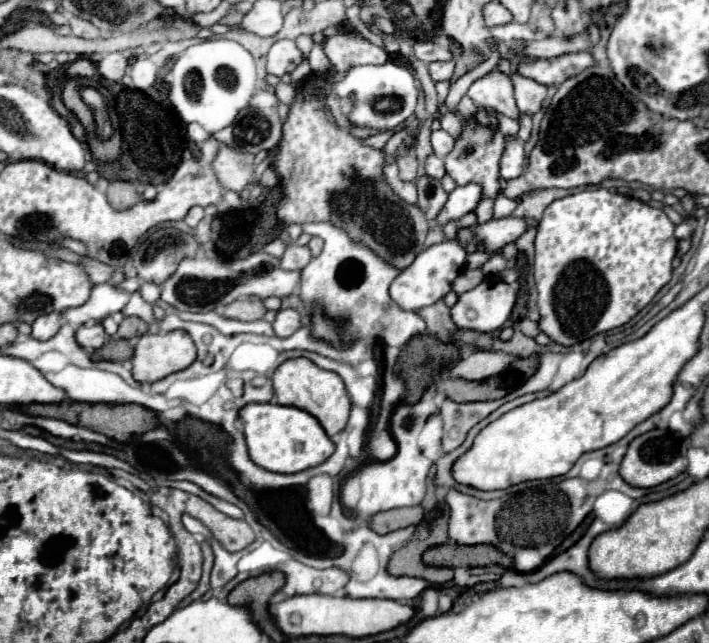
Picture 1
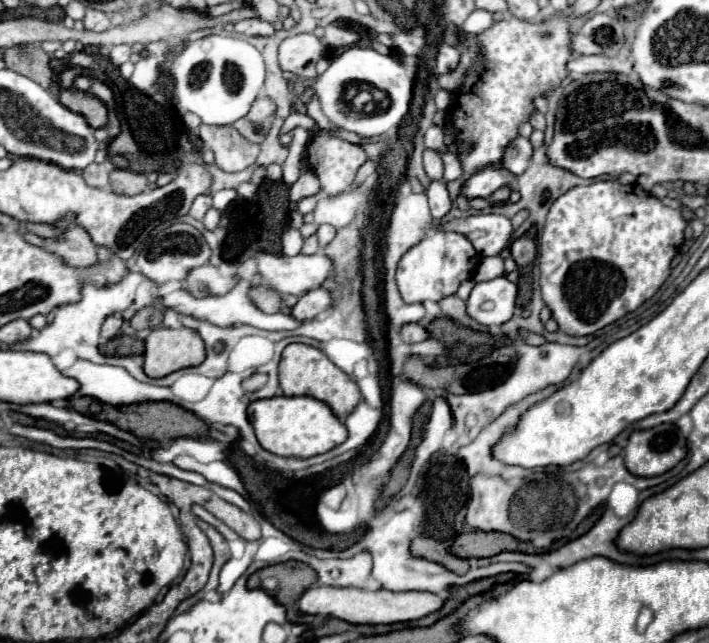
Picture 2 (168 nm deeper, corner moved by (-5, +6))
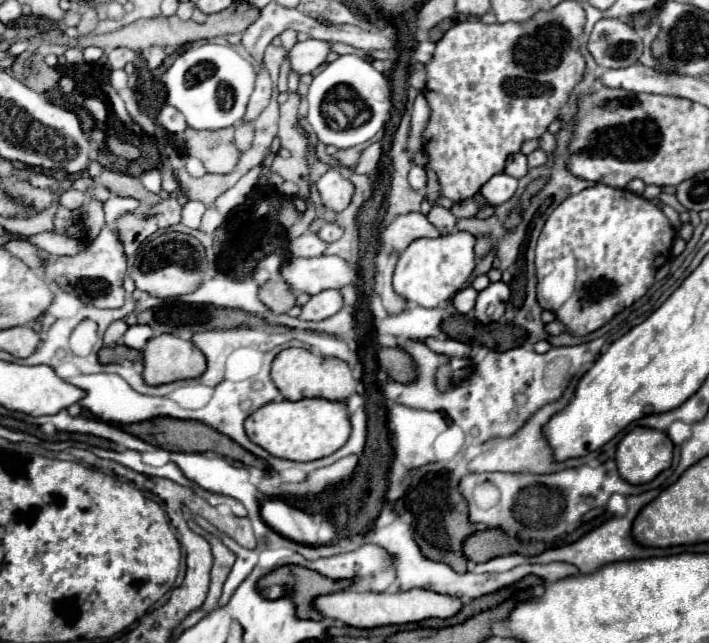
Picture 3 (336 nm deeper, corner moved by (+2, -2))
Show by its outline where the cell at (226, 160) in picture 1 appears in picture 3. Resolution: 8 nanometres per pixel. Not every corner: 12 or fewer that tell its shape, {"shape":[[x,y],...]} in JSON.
{"shape":[[234,127],[186,129],[186,149],[208,173],[228,175],[242,151]]}

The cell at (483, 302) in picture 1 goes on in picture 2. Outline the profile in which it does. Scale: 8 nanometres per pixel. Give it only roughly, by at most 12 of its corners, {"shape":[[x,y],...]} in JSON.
{"shape":[[477,283],[467,313],[485,327],[513,317],[517,285]]}

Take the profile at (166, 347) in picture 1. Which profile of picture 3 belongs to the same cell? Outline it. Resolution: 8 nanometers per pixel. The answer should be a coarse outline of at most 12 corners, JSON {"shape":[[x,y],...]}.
{"shape":[[158,335],[144,347],[144,381],[164,385],[206,371],[192,341]]}

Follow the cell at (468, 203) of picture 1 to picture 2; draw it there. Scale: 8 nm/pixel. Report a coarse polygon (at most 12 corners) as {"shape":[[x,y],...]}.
{"shape":[[487,167],[471,175],[461,193],[489,197],[499,187],[511,187],[507,169]]}

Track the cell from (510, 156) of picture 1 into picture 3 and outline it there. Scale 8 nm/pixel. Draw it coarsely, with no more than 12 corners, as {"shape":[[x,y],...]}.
{"shape":[[526,155],[508,157],[506,175],[520,179],[526,175]]}

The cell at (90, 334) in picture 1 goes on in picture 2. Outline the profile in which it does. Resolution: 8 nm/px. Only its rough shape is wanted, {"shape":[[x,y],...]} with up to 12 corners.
{"shape":[[107,317],[101,327],[103,339],[113,339],[123,325],[123,317]]}

